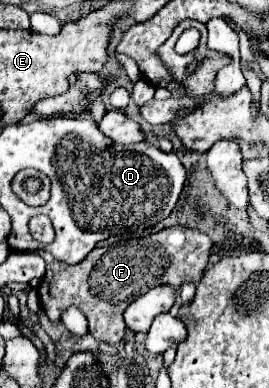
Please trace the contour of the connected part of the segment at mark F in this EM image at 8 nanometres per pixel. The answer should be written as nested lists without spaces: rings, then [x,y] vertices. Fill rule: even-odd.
[[[172,226],[144,238],[126,240],[112,246],[96,246],[82,262],[74,266],[58,262],[46,250],[36,250],[36,254],[46,260],[46,274],[38,284],[40,306],[54,322],[60,320],[68,306],[78,306],[86,314],[88,326],[92,326],[92,336],[96,340],[118,344],[126,332],[122,314],[130,302],[154,288],[156,278],[158,284],[172,284],[174,288],[180,288],[184,282],[196,284],[208,266],[212,248],[214,242],[206,234],[194,228]]]

